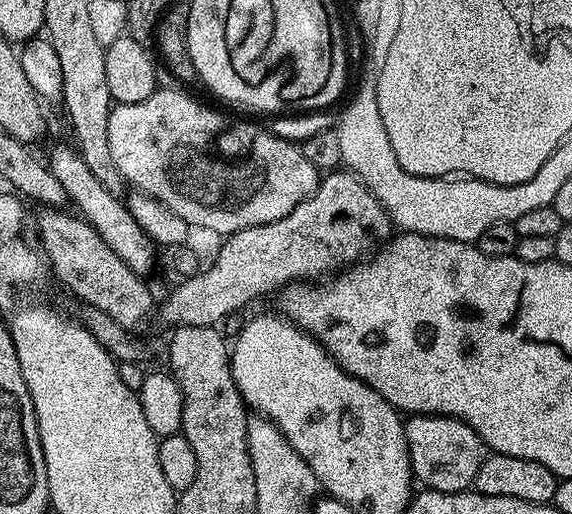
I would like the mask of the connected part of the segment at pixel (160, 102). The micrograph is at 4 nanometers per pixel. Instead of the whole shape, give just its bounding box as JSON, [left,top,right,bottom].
[107,88,319,236]

